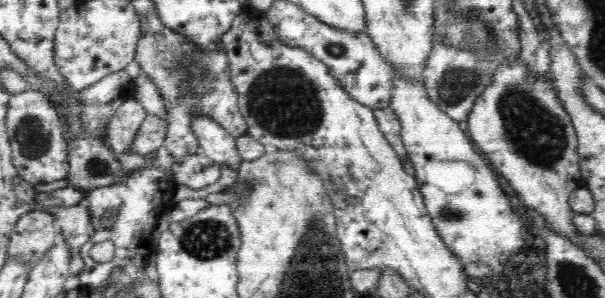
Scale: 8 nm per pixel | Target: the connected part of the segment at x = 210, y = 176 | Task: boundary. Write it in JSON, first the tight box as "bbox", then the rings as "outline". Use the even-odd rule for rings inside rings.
{"bbox":[172,153,224,190],"outline":[[[197,153],[178,158],[172,165],[172,170],[177,185],[184,184],[194,190],[200,190],[218,182],[224,169],[204,154]]]}

